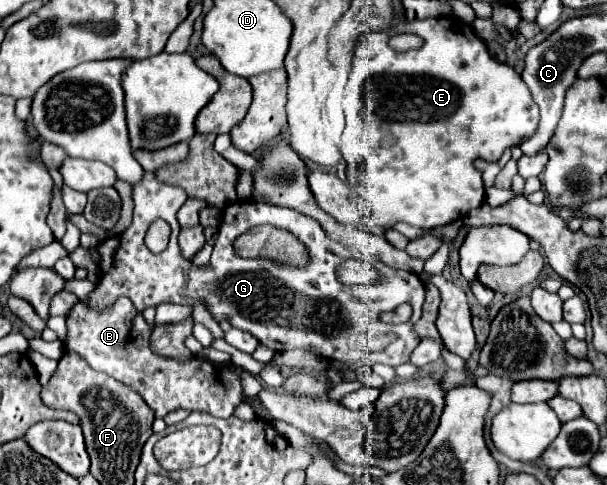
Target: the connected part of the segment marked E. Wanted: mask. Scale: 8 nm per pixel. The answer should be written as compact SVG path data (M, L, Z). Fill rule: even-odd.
M441 16L441 18L427 18L427 20L413 20L413 22L401 22L397 26L393 26L391 30L383 30L383 32L367 32L359 38L355 52L353 52L353 64L351 64L351 74L349 74L349 82L345 86L345 96L343 96L343 110L345 110L345 130L341 136L341 154L347 162L347 180L353 192L357 192L367 204L371 204L373 208L373 216L377 216L377 224L383 228L389 228L395 222L407 222L411 226L417 228L435 228L435 226L443 226L455 220L461 220L469 210L477 208L483 204L485 200L485 190L483 190L483 180L481 180L481 172L475 168L475 160L499 160L503 150L507 146L513 146L517 140L521 138L529 138L539 122L539 108L537 104L531 100L529 88L525 86L525 82L521 80L521 76L507 64L499 64L495 62L489 52L485 42L475 34L473 26L465 24L463 20L455 18L455 16ZM393 34L417 34L425 40L425 44L419 50L409 50L409 52L395 52L389 48L389 38ZM359 162L365 162L365 170L359 170Z

